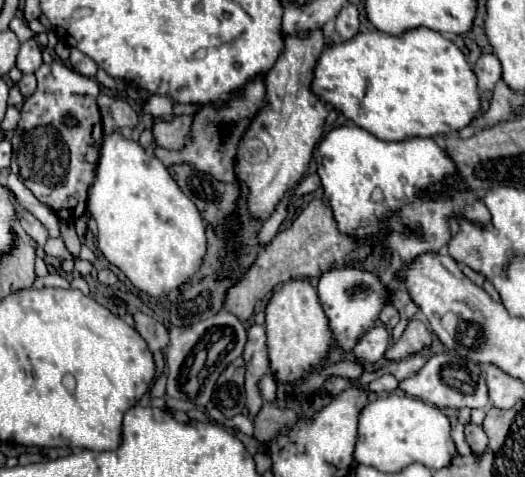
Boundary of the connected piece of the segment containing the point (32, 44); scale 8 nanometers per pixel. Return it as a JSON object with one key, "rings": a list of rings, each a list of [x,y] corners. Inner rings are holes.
{"rings":[[[36,40],[24,42],[18,52],[18,58],[16,58],[16,68],[22,74],[34,74],[36,68],[40,68],[40,64],[42,64],[42,54],[40,54]]]}

